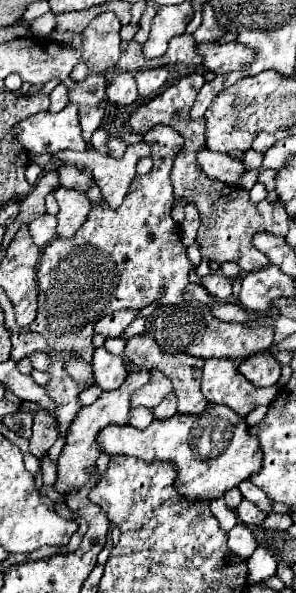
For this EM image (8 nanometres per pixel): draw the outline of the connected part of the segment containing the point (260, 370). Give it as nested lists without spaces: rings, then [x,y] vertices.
[[[258,352],[240,362],[238,370],[254,386],[274,386],[280,378],[280,364],[270,352]]]

